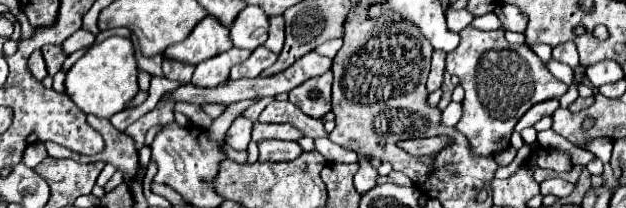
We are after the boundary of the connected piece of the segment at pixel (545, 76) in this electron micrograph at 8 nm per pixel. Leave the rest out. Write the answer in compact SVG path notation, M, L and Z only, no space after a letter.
M473 25L461 31L461 45L447 55L447 71L461 79L465 89L463 117L457 131L467 135L475 155L493 155L509 147L515 123L535 103L559 99L569 85L555 79L541 59L527 45L511 45L505 41L505 29L481 31Z

